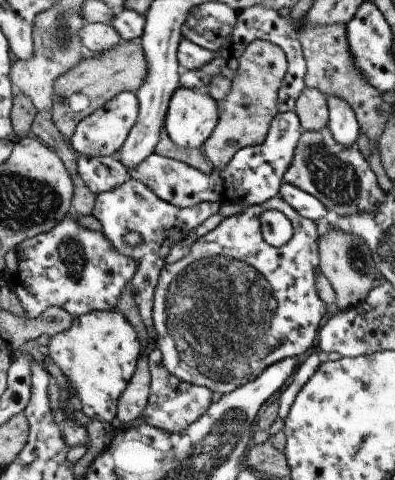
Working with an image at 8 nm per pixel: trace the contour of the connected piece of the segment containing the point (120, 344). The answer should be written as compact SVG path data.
M118 310L93 311L74 317L72 325L65 332L56 334L48 343L48 355L68 379L70 388L76 392L81 411L90 419L102 423L117 417L117 402L134 376L140 358L140 340L132 324Z

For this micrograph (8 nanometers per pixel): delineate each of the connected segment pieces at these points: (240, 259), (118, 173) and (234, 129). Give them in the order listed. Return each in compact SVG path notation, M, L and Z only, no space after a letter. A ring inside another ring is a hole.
M275 197L266 200L266 202L262 202L262 204L246 207L246 210L240 212L240 214L224 217L224 220L214 230L208 232L205 236L197 238L194 246L190 248L190 252L182 260L176 263L165 263L164 268L160 270L159 280L153 293L152 319L154 320L156 332L158 332L158 340L156 340L155 346L160 350L164 367L168 372L176 376L180 381L189 383L190 385L208 388L214 392L216 397L219 397L233 392L236 388L248 382L252 382L252 380L258 378L272 364L280 362L284 358L300 357L309 348L313 348L314 340L317 340L318 330L320 330L320 322L322 322L322 318L327 312L327 305L320 300L315 286L316 273L320 271L318 242L319 237L316 222L303 218L290 204L287 204L280 197ZM266 210L278 210L282 212L292 224L292 238L283 246L272 247L264 241L260 216Z
M79 154L77 172L90 192L101 194L122 186L131 179L128 169L114 157L90 157Z
M261 39L254 40L238 56L238 68L231 81L230 92L218 106L218 123L202 154L218 170L224 170L237 151L264 143L272 120L279 114L278 92L287 74L287 59L284 50Z

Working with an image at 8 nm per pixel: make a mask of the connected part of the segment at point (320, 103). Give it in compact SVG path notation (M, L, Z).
M304 88L293 110L303 131L314 132L327 127L329 122L328 100L314 88Z

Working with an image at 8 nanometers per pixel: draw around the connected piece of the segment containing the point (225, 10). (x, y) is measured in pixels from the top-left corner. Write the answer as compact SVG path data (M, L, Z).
M222 2L200 4L188 12L182 24L181 36L201 48L216 51L232 34L238 15Z

